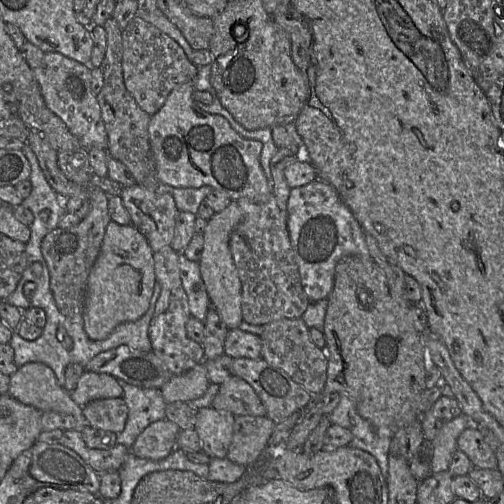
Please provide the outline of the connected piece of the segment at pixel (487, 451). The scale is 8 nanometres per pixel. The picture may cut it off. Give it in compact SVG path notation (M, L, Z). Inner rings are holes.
M472 425L465 429L458 437L457 447L469 457L474 468L498 468L496 455L478 427Z

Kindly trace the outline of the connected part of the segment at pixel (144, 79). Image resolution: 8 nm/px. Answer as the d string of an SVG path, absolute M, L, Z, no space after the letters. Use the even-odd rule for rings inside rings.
M136 15L121 34L125 87L138 106L152 116L162 108L168 95L175 88L196 79L198 66L189 60L175 40L140 16Z

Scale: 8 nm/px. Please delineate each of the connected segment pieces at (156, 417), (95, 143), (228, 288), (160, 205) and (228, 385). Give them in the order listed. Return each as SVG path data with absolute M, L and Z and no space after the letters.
M118 379L123 389L122 398L128 407L123 431L117 434L117 444L129 450L141 432L151 423L165 419L166 402L160 389L141 388Z
M46 52L33 73L46 106L66 124L80 146L107 150L107 132L97 94L92 89L92 68L98 67L86 66L58 52Z
M235 201L222 211L215 213L209 220L203 232L204 245L199 260L200 272L211 306L217 311L229 330L238 328L242 319L242 286L238 270L234 263L229 240L231 233L243 220L241 210Z
M135 183L132 186L123 188L120 197L130 215L131 225L146 237L154 253L171 244L179 209L170 191L156 192Z
M231 375L219 384L212 407L234 416L265 416L266 410L253 387L242 378Z

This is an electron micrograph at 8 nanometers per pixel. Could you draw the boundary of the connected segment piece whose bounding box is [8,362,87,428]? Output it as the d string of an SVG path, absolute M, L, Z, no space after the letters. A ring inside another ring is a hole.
M30 362L10 375L8 394L19 402L37 410L55 411L75 417L81 428L87 425L82 407L59 385L54 371L47 365Z

